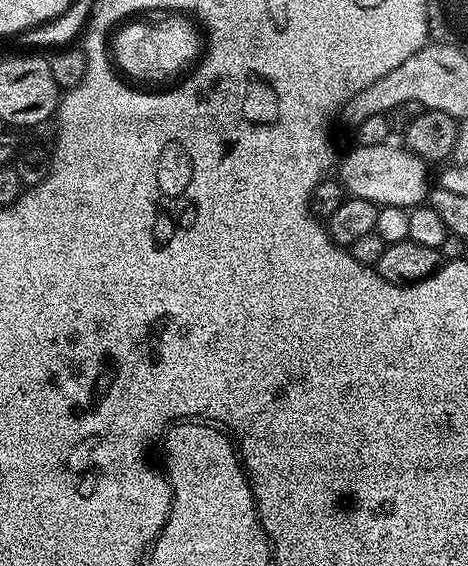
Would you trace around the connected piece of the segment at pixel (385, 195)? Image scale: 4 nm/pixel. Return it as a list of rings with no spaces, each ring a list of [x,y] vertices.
[[[383,142],[377,146],[357,145],[344,159],[339,159],[338,181],[353,198],[370,200],[377,206],[419,206],[427,199],[430,183],[428,170],[423,158],[412,154],[403,145],[392,146]]]

